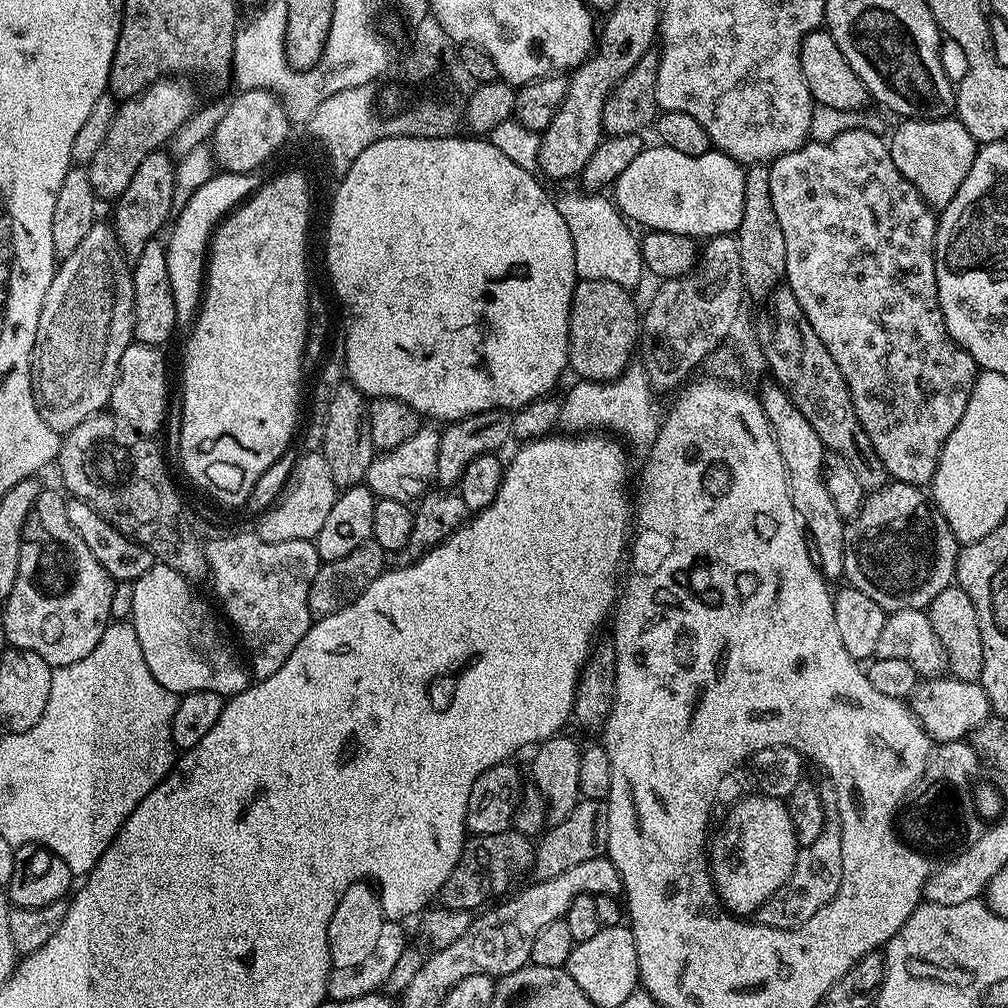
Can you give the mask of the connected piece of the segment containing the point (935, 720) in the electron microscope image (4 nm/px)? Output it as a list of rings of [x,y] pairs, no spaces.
[[[928,678],[910,696],[910,707],[916,721],[922,725],[933,741],[945,744],[971,737],[992,712],[984,688],[979,682],[947,678]]]

